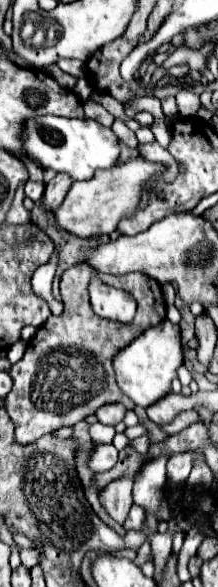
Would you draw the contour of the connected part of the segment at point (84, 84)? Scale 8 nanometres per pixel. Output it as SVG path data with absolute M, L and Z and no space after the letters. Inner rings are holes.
M86 77L79 78L73 92L76 93L77 96L81 97L80 100L86 101L89 99L89 95L91 95L91 92L93 92L93 86L89 84L89 81L87 81Z

